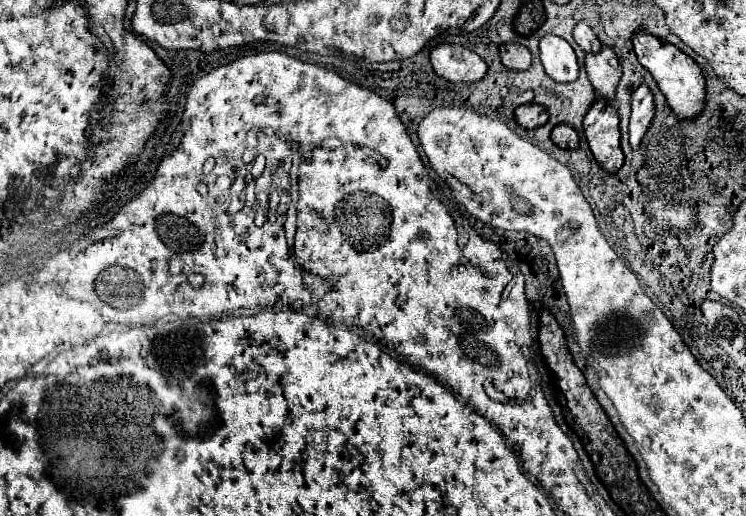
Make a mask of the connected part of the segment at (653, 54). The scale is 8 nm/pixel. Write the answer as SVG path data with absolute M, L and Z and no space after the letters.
M637 33L633 37L633 49L639 59L639 63L651 73L651 77L657 81L657 87L665 95L667 105L675 113L677 119L691 119L697 117L703 111L703 101L705 101L705 79L699 69L699 65L687 57L683 51L677 47L649 35L649 33Z

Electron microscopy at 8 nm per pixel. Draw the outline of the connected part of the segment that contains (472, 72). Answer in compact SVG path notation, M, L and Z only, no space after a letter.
M437 45L431 49L429 59L437 77L443 77L451 83L481 81L487 73L485 61L477 53L461 45Z

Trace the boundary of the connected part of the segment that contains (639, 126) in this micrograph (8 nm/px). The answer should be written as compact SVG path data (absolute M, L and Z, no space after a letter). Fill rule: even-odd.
M643 83L633 91L633 101L631 101L631 121L629 121L629 143L631 149L639 149L641 139L645 137L651 119L653 119L655 107L653 107L653 95Z

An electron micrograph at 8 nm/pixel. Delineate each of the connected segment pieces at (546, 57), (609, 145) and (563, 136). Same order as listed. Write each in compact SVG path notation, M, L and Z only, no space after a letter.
M547 35L539 41L539 53L541 53L541 65L545 67L545 73L557 81L557 83L569 83L579 77L579 65L575 51L571 45L557 37Z
M595 101L585 115L583 129L597 163L607 173L617 173L623 165L623 151L619 145L619 115L613 103Z
M555 125L551 139L555 145L563 147L563 149L577 149L579 147L579 135L575 129L571 129L569 125Z

